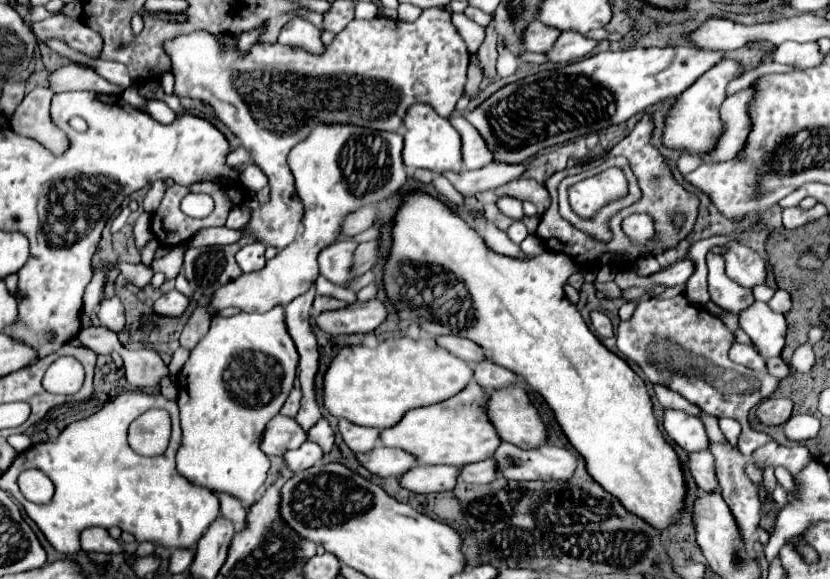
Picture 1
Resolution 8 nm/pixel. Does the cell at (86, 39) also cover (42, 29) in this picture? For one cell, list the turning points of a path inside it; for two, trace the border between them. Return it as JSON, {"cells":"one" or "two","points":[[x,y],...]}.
{"cells":"one","points":[[60,32]]}

